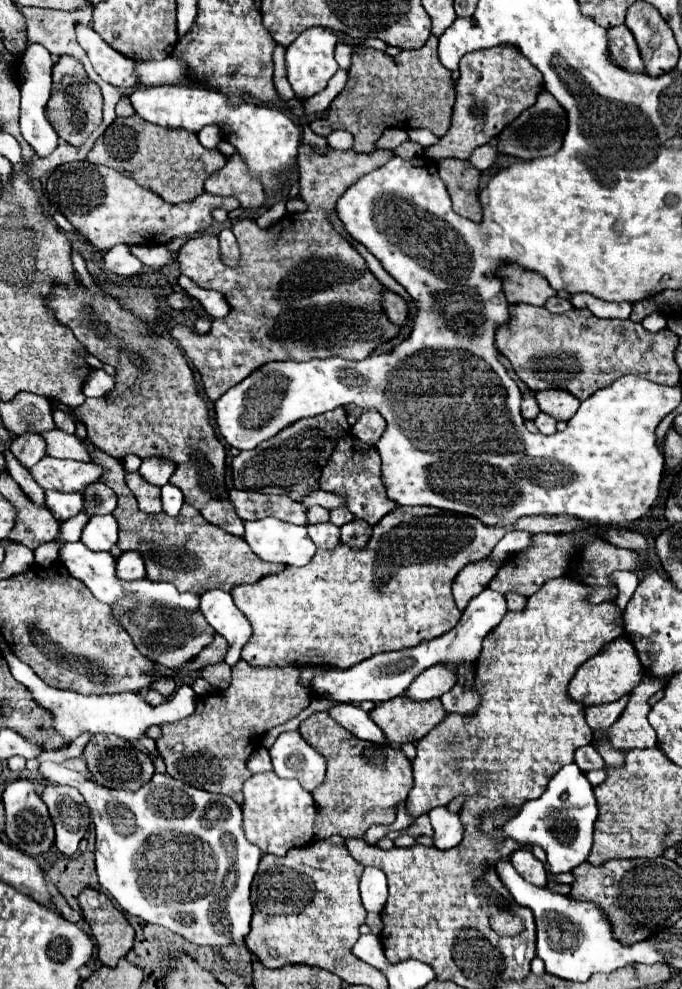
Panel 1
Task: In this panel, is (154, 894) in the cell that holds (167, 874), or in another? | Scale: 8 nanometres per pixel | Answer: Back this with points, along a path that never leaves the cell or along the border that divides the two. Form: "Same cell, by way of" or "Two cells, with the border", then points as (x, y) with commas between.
Same cell, by way of (155, 881)

